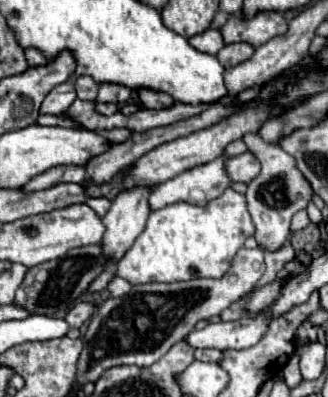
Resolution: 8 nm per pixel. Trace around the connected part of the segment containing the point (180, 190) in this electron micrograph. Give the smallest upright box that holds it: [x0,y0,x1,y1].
[150,157,230,209]

